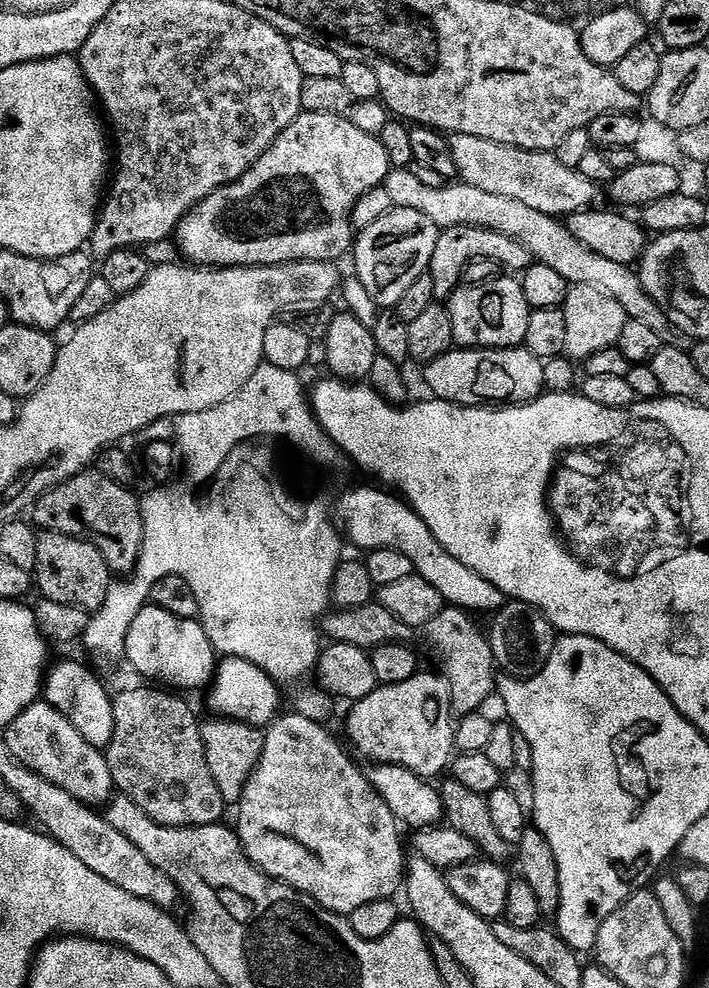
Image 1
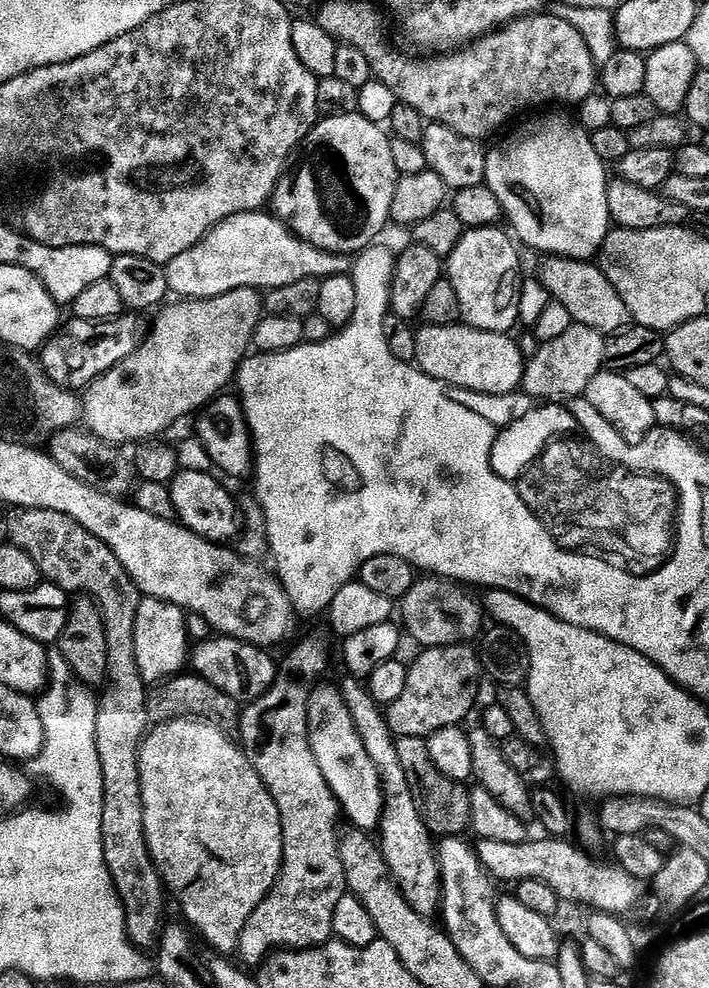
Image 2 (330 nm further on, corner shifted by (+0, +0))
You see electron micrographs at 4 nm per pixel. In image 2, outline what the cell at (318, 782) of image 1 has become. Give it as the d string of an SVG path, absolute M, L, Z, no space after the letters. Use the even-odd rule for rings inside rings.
M300 640L288 653L284 660L288 665L281 667L276 673L276 680L251 704L241 711L238 725L239 743L247 754L248 760L258 770L262 782L268 787L268 793L278 806L278 814L282 822L282 838L284 839L284 865L280 867L280 876L272 887L272 893L250 914L246 926L242 930L238 949L239 963L244 966L259 966L268 959L273 950L299 950L301 948L317 948L319 944L327 944L333 939L332 922L334 906L338 906L338 898L346 894L344 883L344 867L340 862L340 845L336 819L341 819L339 804L332 791L326 786L318 764L310 750L308 741L308 703L314 687L312 667L326 659L328 652L320 640Z

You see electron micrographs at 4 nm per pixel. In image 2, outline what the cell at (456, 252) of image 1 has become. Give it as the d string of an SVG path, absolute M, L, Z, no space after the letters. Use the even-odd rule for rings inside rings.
M548 258L543 261L542 279L551 299L562 302L566 310L570 310L570 318L590 330L600 332L605 338L615 332L623 332L629 327L630 317L626 310L626 302L618 298L618 290L610 286L610 278L595 263L587 260L565 260Z

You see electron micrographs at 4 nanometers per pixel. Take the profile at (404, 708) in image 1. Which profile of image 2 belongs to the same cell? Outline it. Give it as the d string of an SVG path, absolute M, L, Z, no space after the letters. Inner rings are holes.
M451 644L445 648L426 648L419 653L416 661L408 664L406 690L398 698L398 702L387 705L388 725L394 737L409 736L419 740L432 736L443 728L454 728L463 725L464 718L471 712L480 696L480 680L482 669L480 657L475 647L468 644Z

